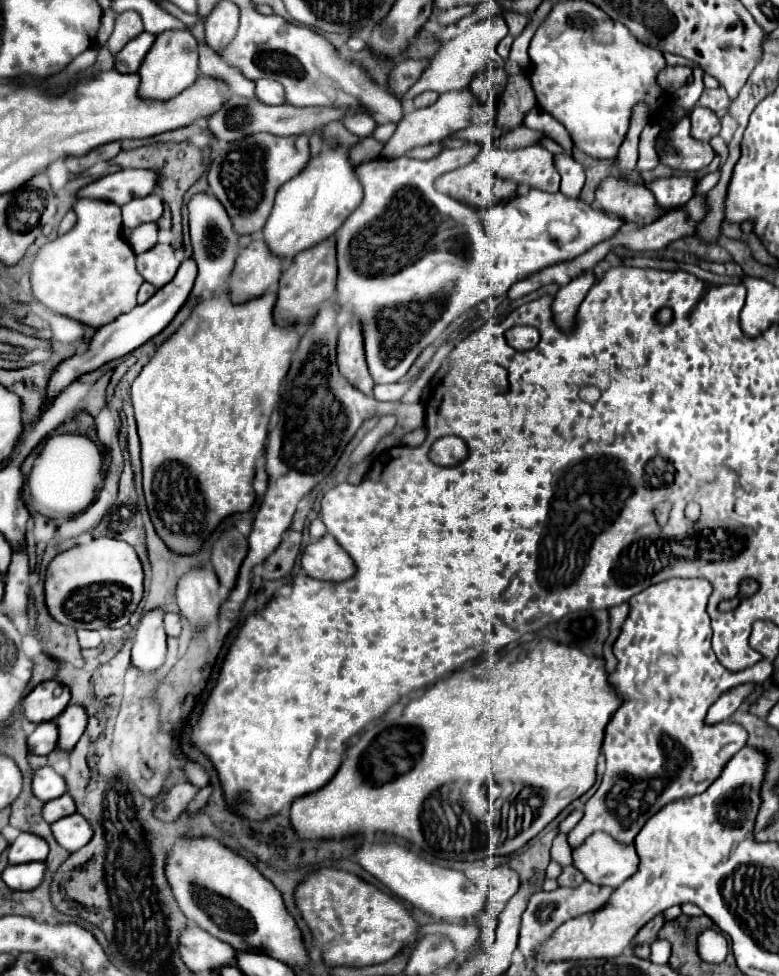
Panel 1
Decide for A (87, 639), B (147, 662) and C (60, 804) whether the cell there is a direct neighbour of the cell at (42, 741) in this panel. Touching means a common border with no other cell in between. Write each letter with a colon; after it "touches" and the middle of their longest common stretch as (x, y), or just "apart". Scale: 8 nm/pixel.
A: apart
B: apart
C: apart

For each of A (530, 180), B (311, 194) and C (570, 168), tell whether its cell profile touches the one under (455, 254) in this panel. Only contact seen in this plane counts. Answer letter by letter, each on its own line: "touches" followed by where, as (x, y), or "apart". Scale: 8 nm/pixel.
A: touches (542, 190)
B: touches (361, 200)
C: touches (567, 195)

